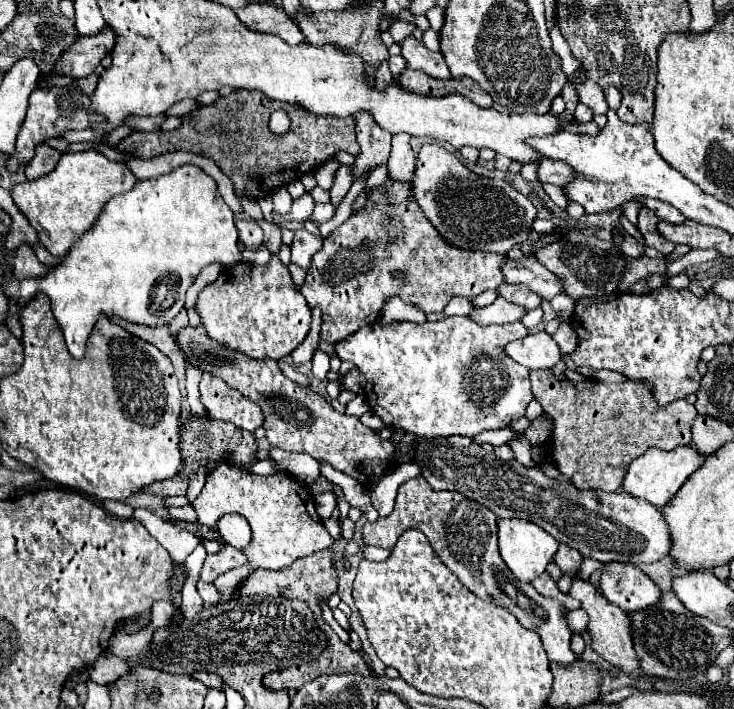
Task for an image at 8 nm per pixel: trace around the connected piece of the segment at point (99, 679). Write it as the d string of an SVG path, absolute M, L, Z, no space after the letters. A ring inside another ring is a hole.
M107 652L107 654L99 656L99 658L91 664L91 668L89 668L89 678L91 678L91 682L95 682L95 684L107 684L107 682L113 682L113 680L125 676L127 670L129 670L129 668L125 666L125 662L123 662L121 658L117 658L117 656L113 656L111 652Z

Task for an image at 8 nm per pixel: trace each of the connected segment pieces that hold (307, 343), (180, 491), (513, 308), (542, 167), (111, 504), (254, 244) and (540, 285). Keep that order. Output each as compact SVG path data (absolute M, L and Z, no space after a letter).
M311 310L313 312L313 324L311 324L311 330L307 334L307 338L291 352L291 360L295 366L299 364L305 364L313 358L313 352L317 350L317 344L319 344L319 330L321 330L321 310Z
M189 414L187 420L181 420L179 424L179 448L181 448L181 470L179 474L175 474L169 480L163 482L153 482L151 486L145 486L145 494L155 494L155 496L185 496L187 488L189 488L189 478L197 468L205 468L209 470L209 464L229 464L229 466L237 466L237 468L245 468L249 470L251 464L257 462L257 440L251 432L245 432L229 422L223 420L215 420L209 414L195 416Z
M497 298L491 306L485 308L473 308L469 317L481 324L481 326L489 326L489 324L507 324L507 322L517 322L527 314L527 310L523 306L517 306L513 302L507 302L505 298Z
M547 158L547 160L541 160L541 164L539 164L539 180L541 182L551 182L551 184L563 188L569 182L573 182L575 178L577 178L577 172L561 160Z
M113 500L101 501L102 507L106 508L109 513L113 513L114 516L122 519L131 518L134 512L134 508L122 502Z
M241 218L235 224L237 224L239 240L243 242L243 246L249 248L249 250L257 250L259 244L263 242L263 230L261 230L261 226L255 220L251 220L251 218Z
M523 256L519 262L509 260L501 270L505 274L505 282L523 282L545 300L553 300L555 296L565 294L563 282L555 274L545 270L535 256Z

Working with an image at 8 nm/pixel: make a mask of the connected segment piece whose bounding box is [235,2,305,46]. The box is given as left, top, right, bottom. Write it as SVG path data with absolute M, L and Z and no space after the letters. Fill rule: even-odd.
M253 2L245 8L235 10L235 16L249 30L279 36L291 46L305 40L301 30L297 28L297 24L291 18L285 18L287 14L269 2Z

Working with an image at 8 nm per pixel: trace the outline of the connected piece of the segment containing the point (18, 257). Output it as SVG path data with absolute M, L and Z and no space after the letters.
M21 244L13 254L13 274L17 278L41 278L49 272L45 264L41 264L35 256L35 250L29 244Z

